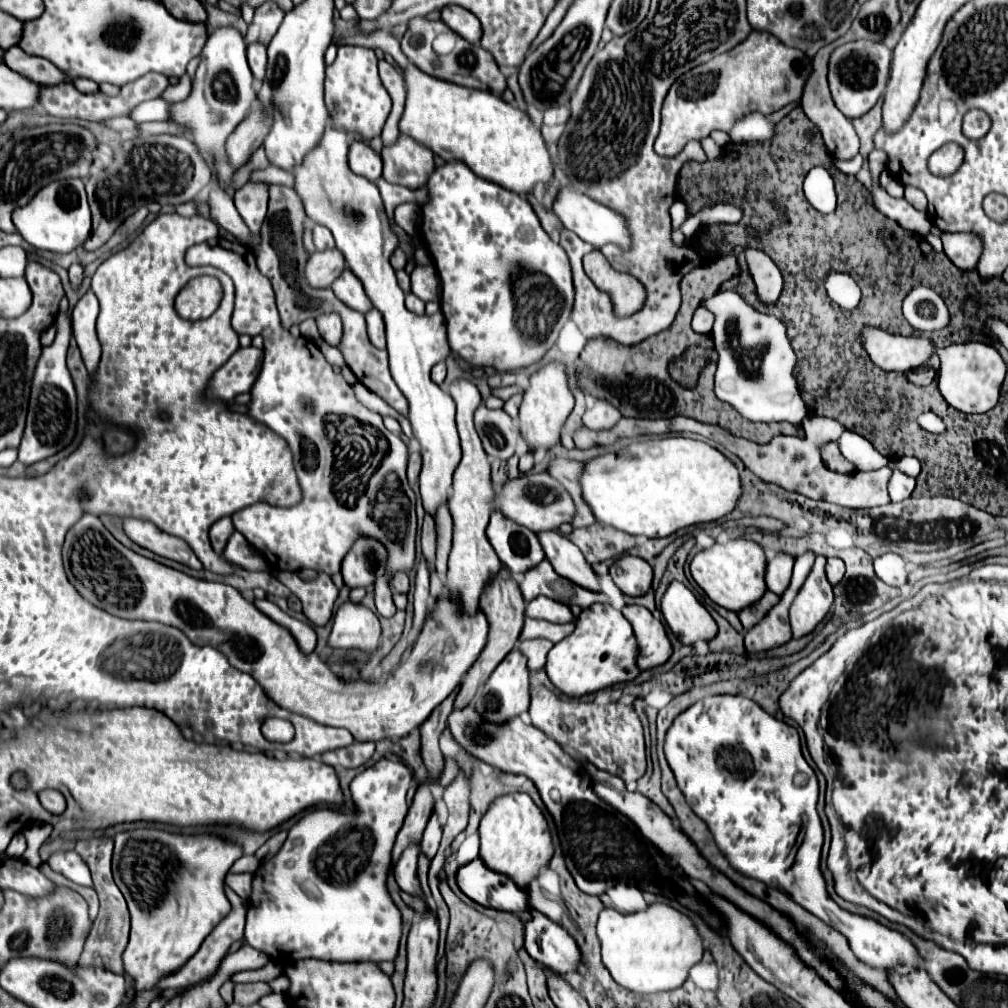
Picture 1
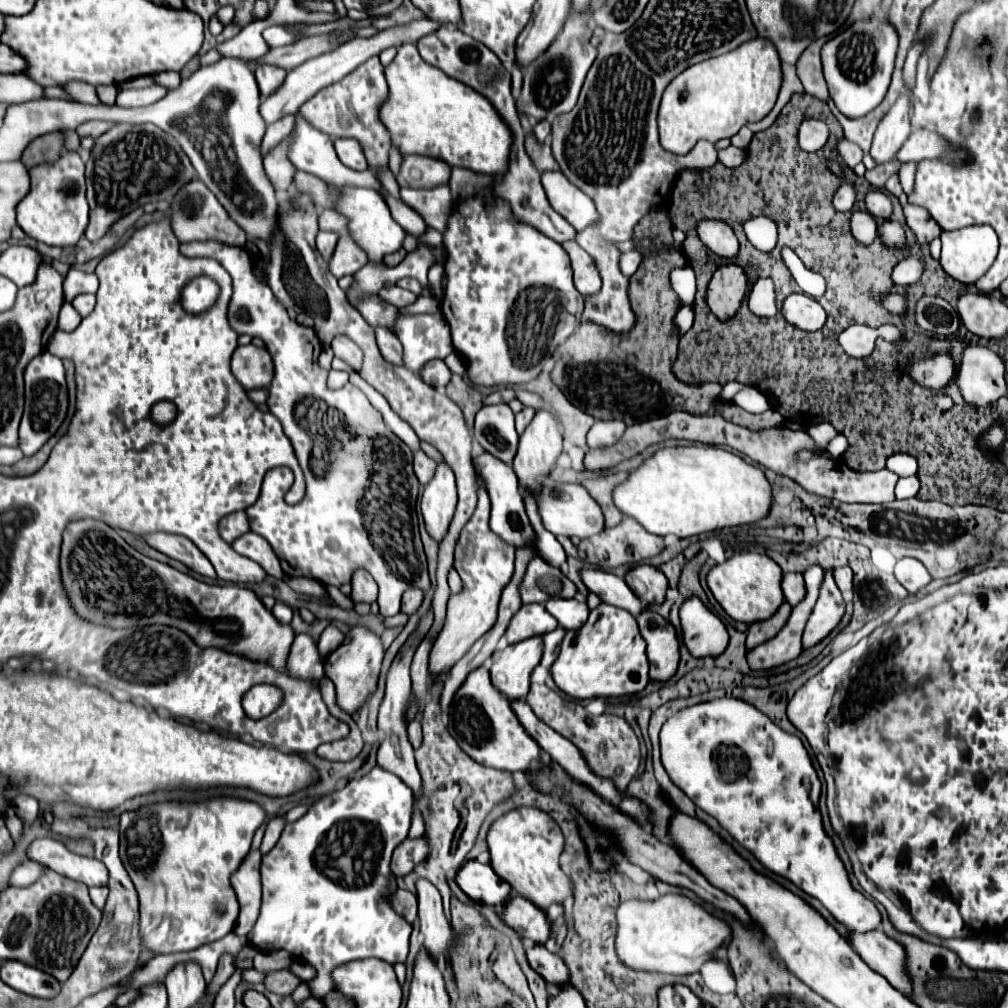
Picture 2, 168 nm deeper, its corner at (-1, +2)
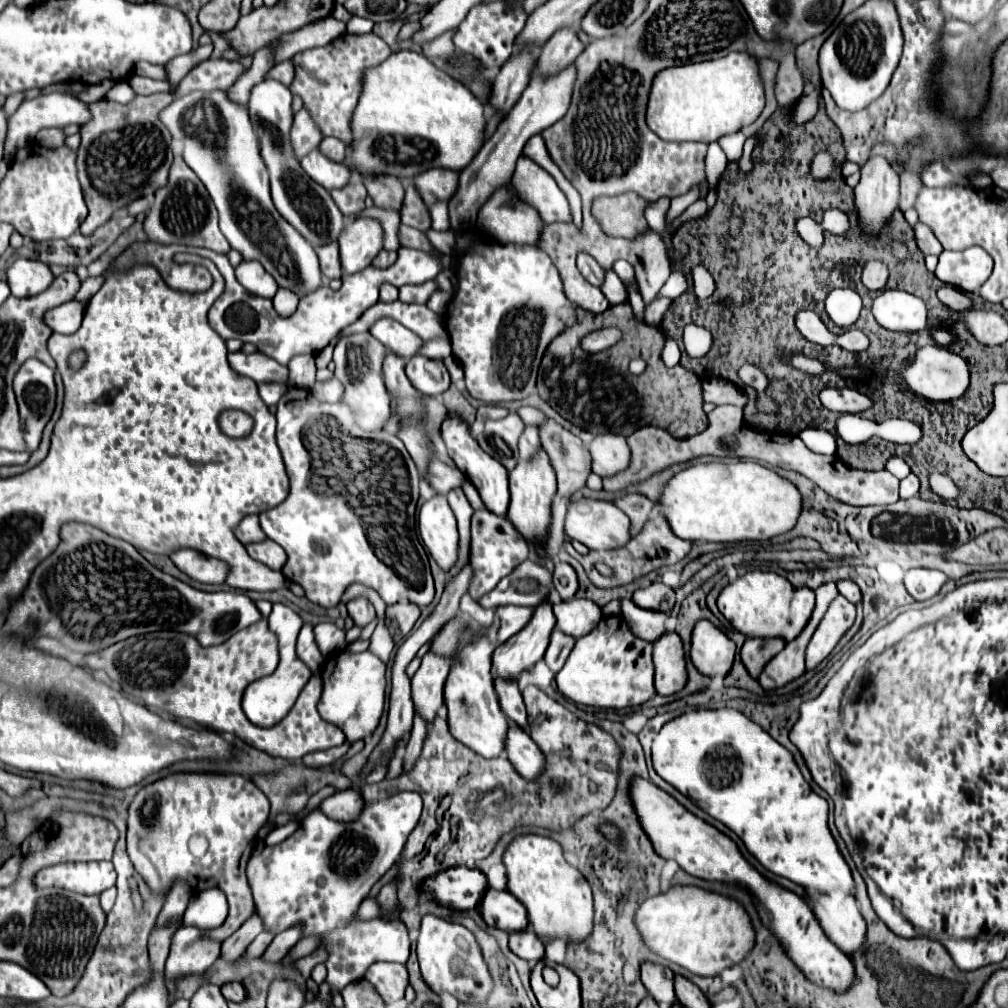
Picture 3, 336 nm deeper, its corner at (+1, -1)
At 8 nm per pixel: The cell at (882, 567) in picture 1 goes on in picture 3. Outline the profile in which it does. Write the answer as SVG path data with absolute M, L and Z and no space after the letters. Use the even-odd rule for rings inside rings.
M910 569L904 577L904 585L916 601L928 601L936 597L946 581L948 577L936 569Z

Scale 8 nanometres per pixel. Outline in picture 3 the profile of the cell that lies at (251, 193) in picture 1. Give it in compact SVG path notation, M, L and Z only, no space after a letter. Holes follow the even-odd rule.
M302 107L294 115L294 125L292 125L292 133L290 133L290 139L292 139L292 145L296 149L296 155L298 157L304 157L308 151L316 149L322 137L324 135L316 127L310 111L306 107Z

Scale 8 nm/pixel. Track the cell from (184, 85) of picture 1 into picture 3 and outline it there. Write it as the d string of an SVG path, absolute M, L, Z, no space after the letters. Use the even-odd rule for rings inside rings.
M116 83L116 85L106 93L106 97L112 99L112 101L116 101L116 103L126 103L126 101L130 101L130 99L134 97L134 91L132 91L132 87L130 87L128 83Z

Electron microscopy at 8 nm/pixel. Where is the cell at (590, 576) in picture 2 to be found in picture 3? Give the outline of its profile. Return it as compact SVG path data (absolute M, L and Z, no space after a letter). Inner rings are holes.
M622 599L622 617L626 619L628 627L632 629L632 633L644 641L654 643L656 639L660 639L666 633L666 613L660 611L644 611L640 607L636 607L632 601Z

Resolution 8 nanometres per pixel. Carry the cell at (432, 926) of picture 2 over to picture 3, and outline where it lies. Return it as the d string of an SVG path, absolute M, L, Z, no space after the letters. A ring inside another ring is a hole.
M426 915L422 919L420 937L418 937L418 961L420 961L424 983L436 995L446 991L454 995L460 1003L478 1005L478 1003L486 1003L488 995L494 989L494 981L482 957L478 941L474 939L472 931L468 931L458 923L450 923L434 915Z

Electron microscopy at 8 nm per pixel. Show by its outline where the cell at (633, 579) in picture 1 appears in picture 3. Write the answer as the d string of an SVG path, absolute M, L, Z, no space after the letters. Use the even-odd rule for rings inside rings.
M652 583L644 589L638 589L634 593L632 601L636 601L636 605L642 609L670 613L676 603L676 595L674 595L674 589L666 587L664 583Z

